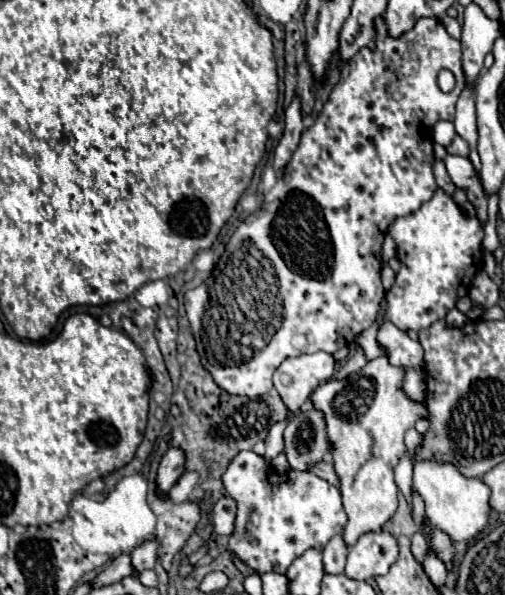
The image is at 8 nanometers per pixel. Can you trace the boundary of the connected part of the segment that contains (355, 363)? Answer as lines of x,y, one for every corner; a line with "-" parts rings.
357,347
357,349
355,349
355,355
353,355
347,363
343,363
343,365
339,367
339,371
337,371
335,377
341,379
341,377
345,377
345,373
355,373
357,369
363,369
365,363
367,363
365,351
363,351
363,347

